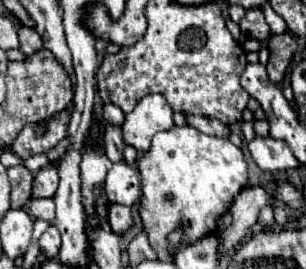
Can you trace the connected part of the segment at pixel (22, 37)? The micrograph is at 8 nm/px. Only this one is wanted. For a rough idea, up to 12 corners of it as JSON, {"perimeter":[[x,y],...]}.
{"perimeter":[[19,28],[21,52],[43,50],[43,40],[33,28]]}

